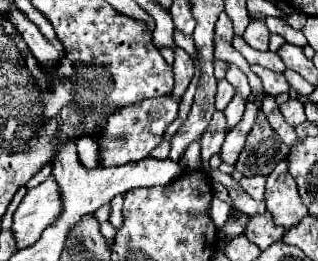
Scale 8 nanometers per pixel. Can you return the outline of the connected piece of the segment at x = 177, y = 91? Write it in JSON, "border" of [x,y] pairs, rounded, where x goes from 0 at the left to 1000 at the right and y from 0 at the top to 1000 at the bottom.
{"border":[[[550,184],[550,238],[541,245],[544,284],[550,284],[550,337],[544,337],[544,375],[569,375],[588,345],[601,303],[607,299],[607,230],[601,215],[569,192],[569,184]]]}

